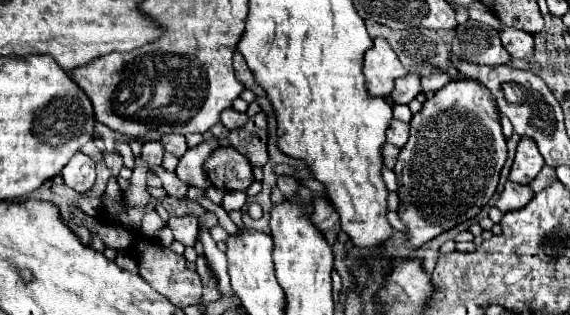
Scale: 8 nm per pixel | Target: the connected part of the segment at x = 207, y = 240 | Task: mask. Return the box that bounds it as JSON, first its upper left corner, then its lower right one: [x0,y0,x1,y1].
[200,228,232,296]

